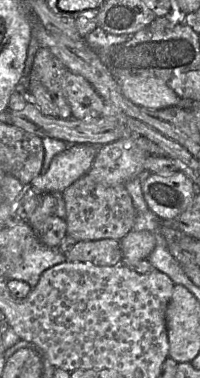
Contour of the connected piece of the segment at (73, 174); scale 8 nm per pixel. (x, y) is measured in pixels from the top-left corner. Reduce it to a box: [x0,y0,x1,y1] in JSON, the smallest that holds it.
[29,144,101,193]

